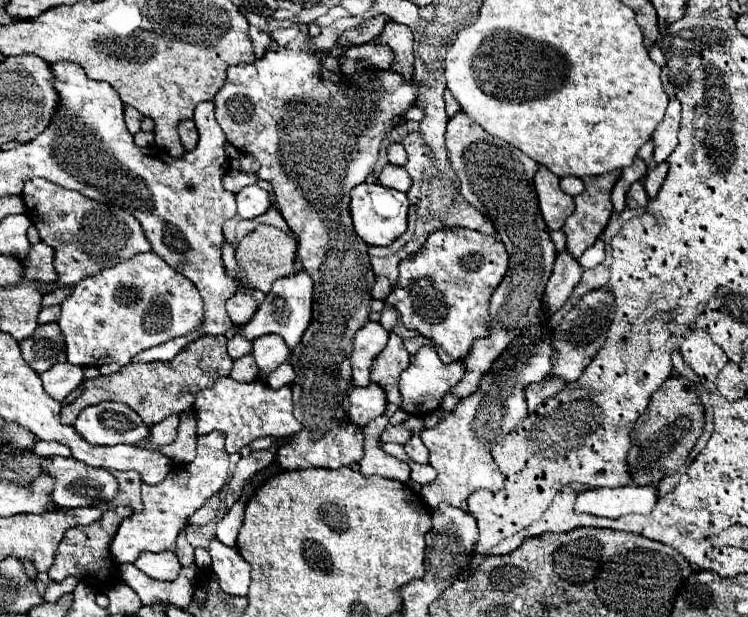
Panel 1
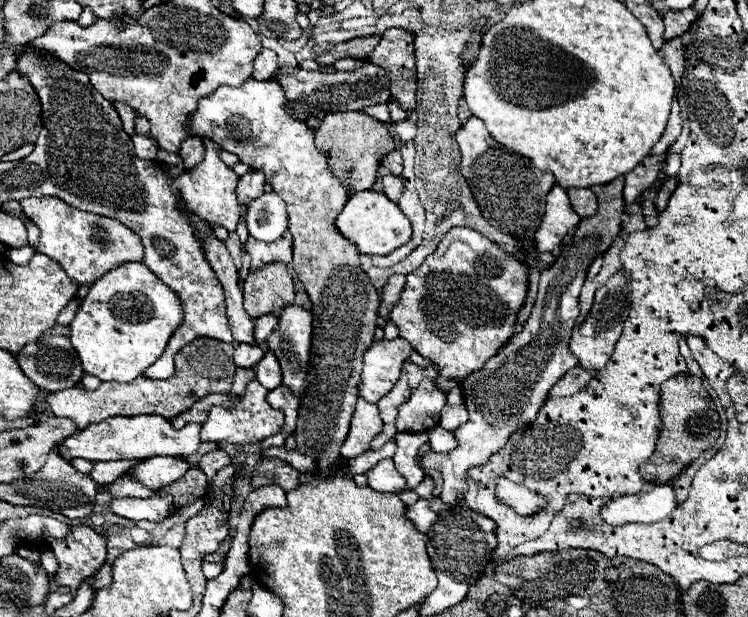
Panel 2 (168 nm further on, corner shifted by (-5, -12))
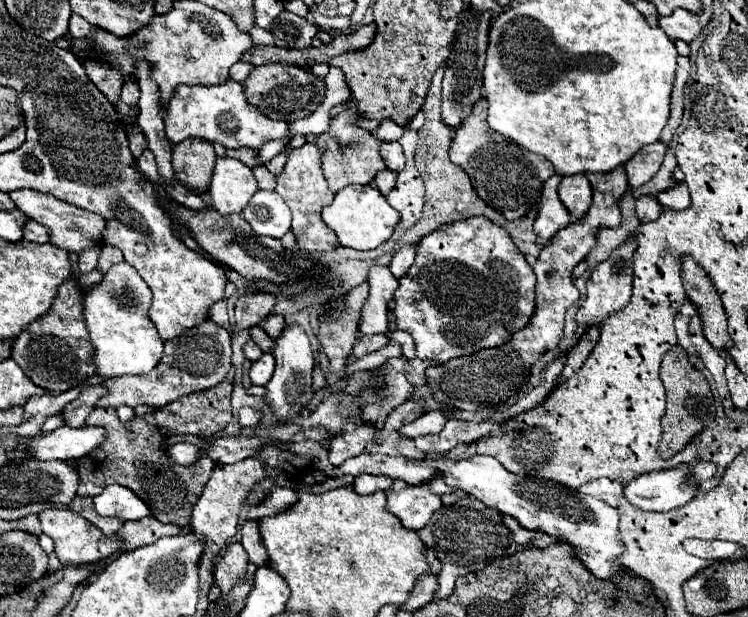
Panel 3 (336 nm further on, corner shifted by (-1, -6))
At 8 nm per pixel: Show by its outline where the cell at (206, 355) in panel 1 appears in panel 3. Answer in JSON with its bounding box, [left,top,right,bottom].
[98,320,232,408]

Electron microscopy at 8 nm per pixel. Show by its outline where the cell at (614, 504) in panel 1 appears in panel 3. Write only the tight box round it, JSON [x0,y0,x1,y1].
[624,460,716,512]

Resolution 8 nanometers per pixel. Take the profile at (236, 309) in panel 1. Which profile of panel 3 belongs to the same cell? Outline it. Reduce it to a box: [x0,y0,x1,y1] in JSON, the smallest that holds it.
[264,316,284,338]

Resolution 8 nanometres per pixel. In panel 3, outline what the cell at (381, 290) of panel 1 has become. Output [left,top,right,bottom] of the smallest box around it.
[390,246,414,278]

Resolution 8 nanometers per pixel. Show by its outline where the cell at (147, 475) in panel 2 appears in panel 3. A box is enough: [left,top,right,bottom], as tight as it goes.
[168,442,198,466]

